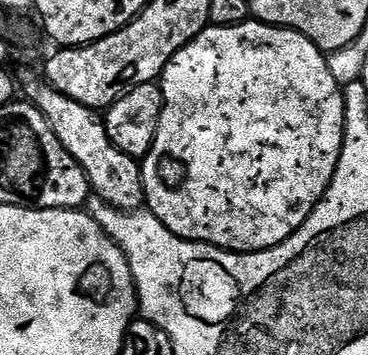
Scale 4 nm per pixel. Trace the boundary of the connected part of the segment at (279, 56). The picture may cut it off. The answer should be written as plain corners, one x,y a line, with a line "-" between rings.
248,21
232,27
208,25
185,49
181,49
169,61
161,76
163,112
157,129
157,137
147,156
141,160
143,169
143,197
146,210
152,211
174,235
193,243
207,243
210,247
222,247
224,251
250,253
264,251
281,245
313,213
315,206
325,197
339,164
343,148
345,104
343,92
329,73
324,52
317,44
301,33
288,31
286,27
273,27
269,23

